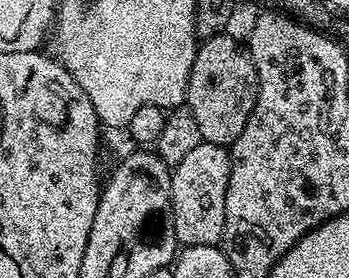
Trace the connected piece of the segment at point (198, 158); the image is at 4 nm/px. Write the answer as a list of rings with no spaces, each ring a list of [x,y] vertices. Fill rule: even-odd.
[[[202,143],[184,157],[184,162],[173,165],[170,173],[170,209],[174,233],[179,245],[221,245],[224,234],[224,198],[228,190],[230,154],[221,144]]]

